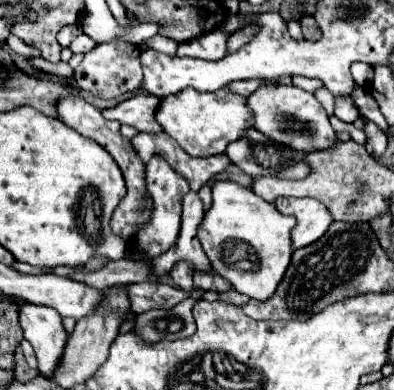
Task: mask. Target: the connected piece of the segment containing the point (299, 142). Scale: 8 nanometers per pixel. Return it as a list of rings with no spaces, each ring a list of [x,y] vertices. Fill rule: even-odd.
[[[264,85],[248,97],[248,107],[254,111],[254,127],[276,143],[288,145],[296,151],[318,151],[338,143],[328,115],[318,99],[294,85]]]

